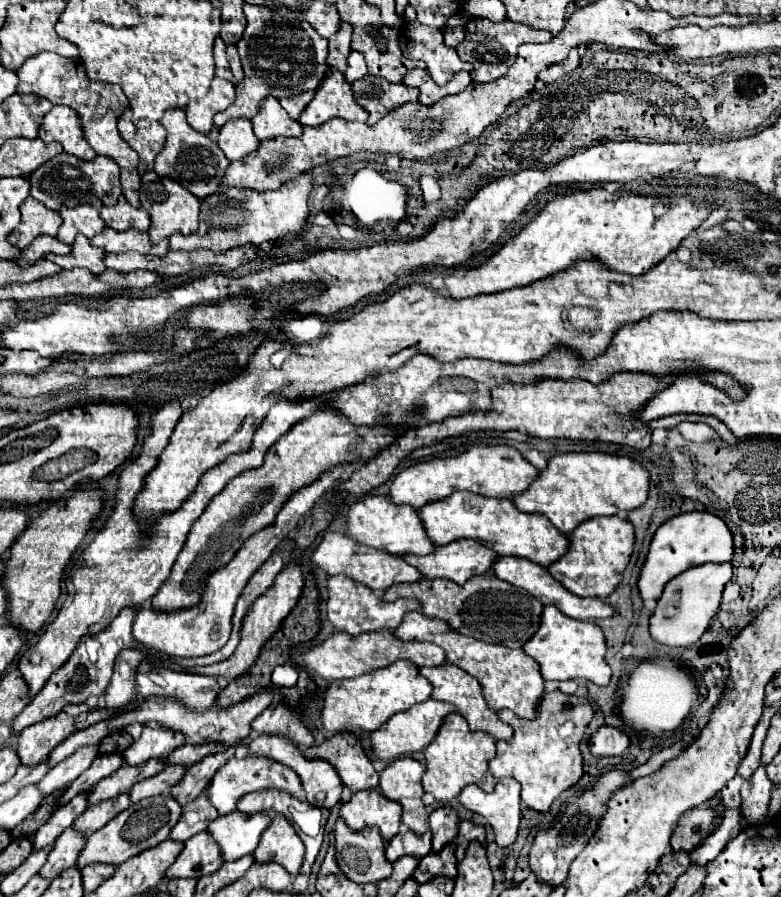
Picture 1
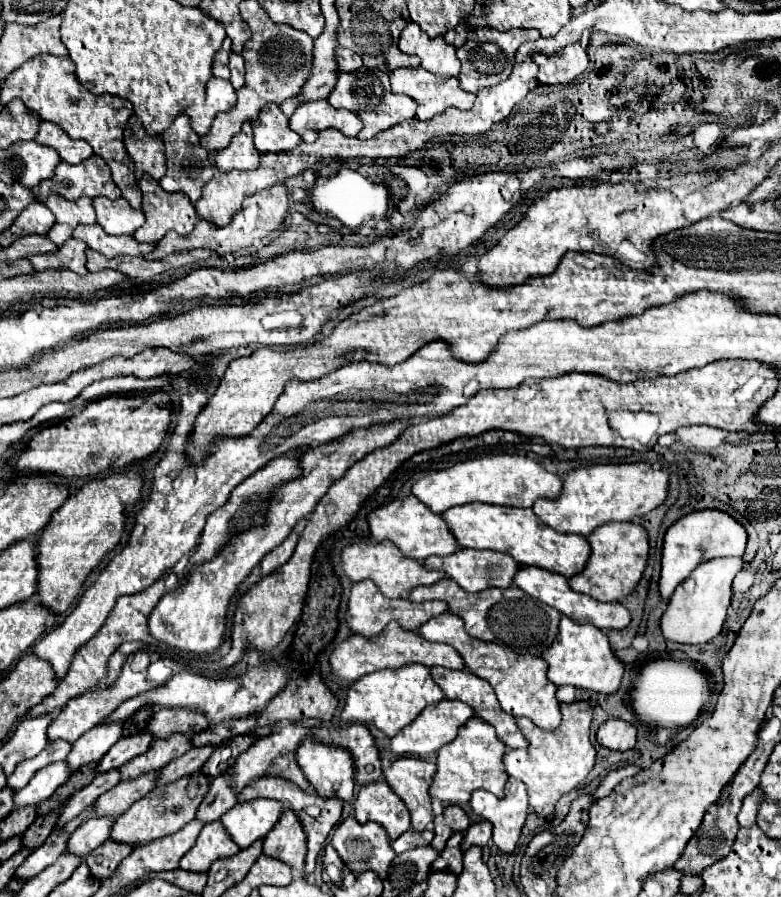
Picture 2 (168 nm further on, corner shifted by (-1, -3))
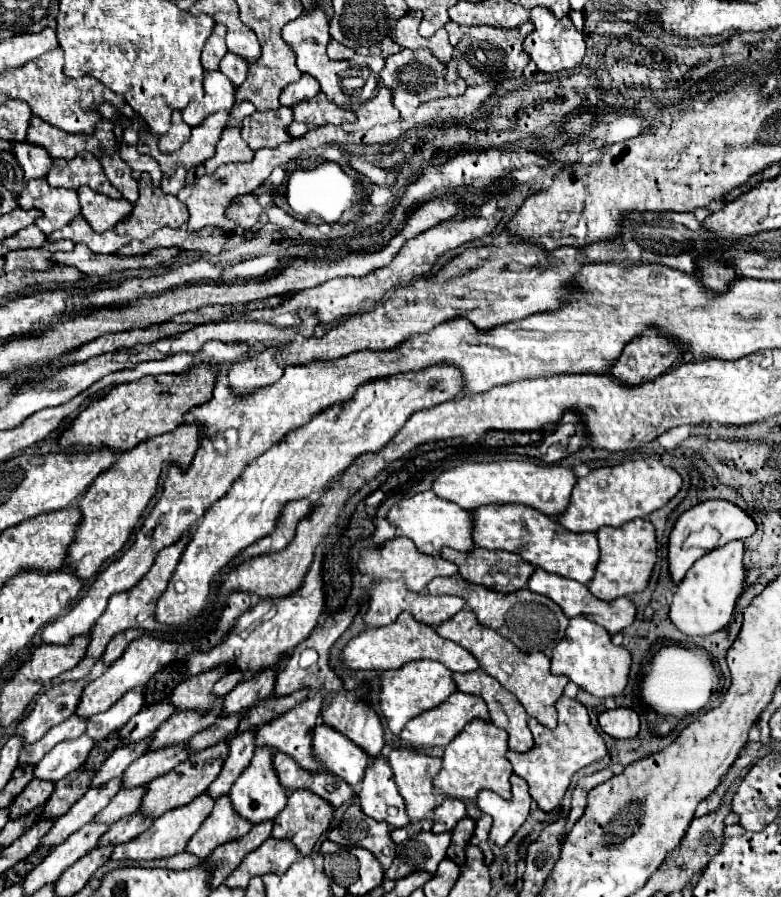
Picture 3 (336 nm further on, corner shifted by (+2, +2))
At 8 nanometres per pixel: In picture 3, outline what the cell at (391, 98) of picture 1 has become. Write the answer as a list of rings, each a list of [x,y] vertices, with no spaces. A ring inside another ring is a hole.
[[[316,7],[300,15],[300,19],[290,21],[282,29],[284,41],[294,49],[298,57],[298,69],[302,73],[312,75],[320,83],[320,91],[336,103],[340,109],[348,109],[356,115],[354,129],[370,129],[378,123],[394,123],[400,119],[392,105],[392,95],[388,93],[388,87],[380,81],[380,71],[384,69],[382,57],[366,57],[366,55],[354,55],[344,61],[332,61],[326,55],[324,45],[324,29],[328,29],[328,15],[324,9]]]

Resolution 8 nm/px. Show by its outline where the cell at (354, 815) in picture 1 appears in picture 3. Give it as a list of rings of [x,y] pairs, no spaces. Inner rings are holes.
[[[384,755],[376,757],[376,761],[366,767],[358,797],[362,811],[376,821],[386,821],[392,827],[404,827],[410,823],[404,799],[398,795],[392,769]]]

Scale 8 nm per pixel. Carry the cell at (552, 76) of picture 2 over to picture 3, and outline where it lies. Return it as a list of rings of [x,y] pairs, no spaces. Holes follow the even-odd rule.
[[[534,7],[532,13],[530,13],[530,21],[534,23],[536,29],[526,37],[524,51],[530,55],[530,59],[538,65],[540,71],[556,73],[560,69],[572,69],[576,65],[580,65],[586,45],[584,45],[582,33],[572,25],[572,21],[568,17],[556,19],[550,9]]]

